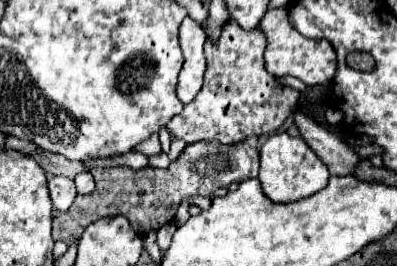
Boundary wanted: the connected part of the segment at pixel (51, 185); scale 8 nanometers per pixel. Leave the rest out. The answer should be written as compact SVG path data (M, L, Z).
M54 176L48 180L48 190L50 190L50 198L56 210L64 212L72 206L74 198L76 198L76 188L74 182L70 178L64 176Z

